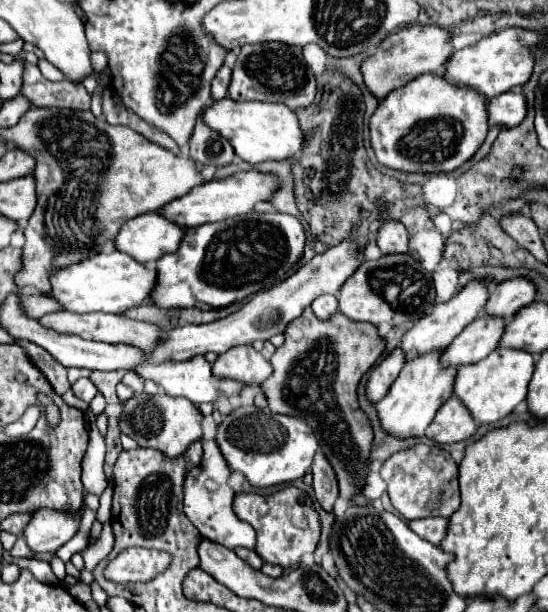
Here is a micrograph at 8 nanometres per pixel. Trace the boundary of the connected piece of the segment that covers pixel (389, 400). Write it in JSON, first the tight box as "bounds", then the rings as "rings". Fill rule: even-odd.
{"bounds":[376,355,456,439],"rings":[[[422,355],[414,361],[406,363],[398,375],[398,379],[388,389],[386,397],[378,401],[376,413],[378,421],[384,429],[384,433],[396,437],[396,439],[410,439],[410,437],[424,437],[426,427],[432,423],[436,411],[444,405],[448,397],[452,397],[452,383],[456,369],[442,369],[438,363],[440,355]]]}

